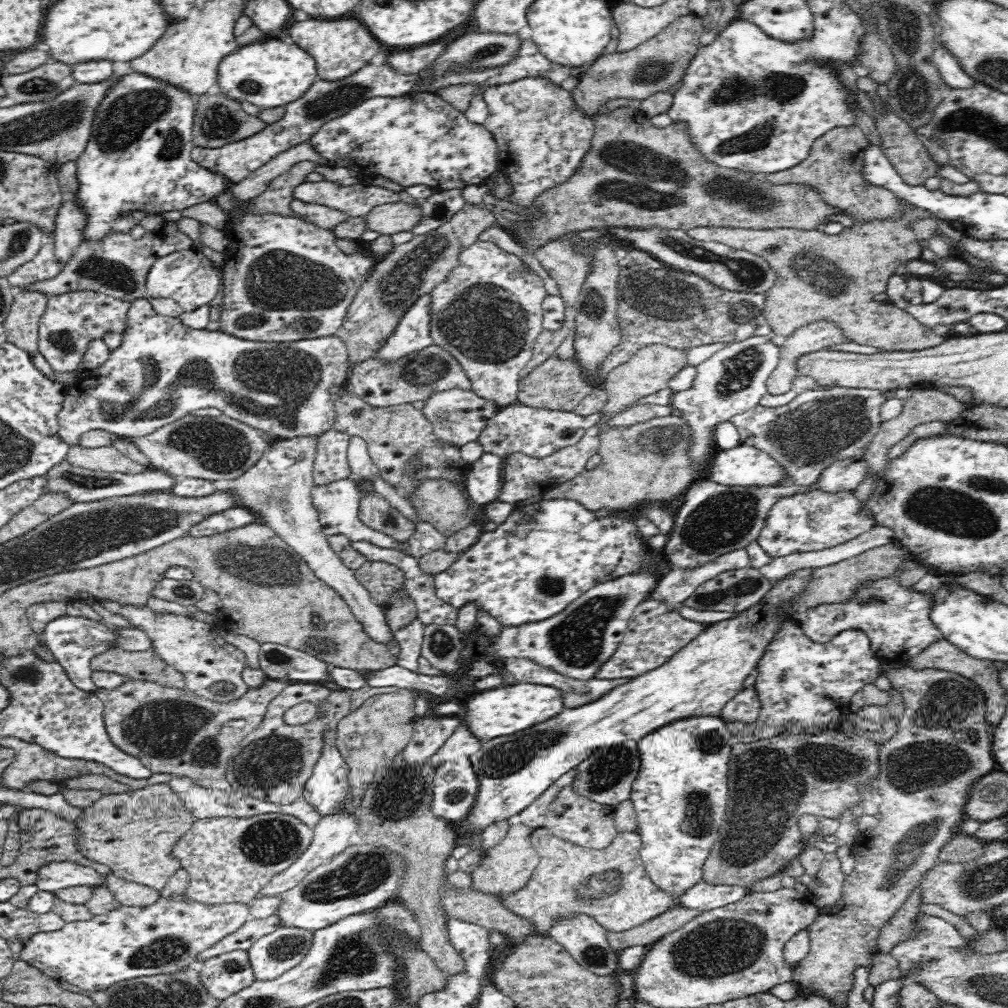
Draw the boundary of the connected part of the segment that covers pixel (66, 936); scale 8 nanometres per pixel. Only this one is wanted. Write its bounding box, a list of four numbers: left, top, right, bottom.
[19,897,248,992]

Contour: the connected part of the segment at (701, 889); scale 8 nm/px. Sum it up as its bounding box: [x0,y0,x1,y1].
[678,881,747,913]

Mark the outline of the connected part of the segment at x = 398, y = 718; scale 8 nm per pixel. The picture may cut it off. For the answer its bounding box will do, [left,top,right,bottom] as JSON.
[336,689,418,791]

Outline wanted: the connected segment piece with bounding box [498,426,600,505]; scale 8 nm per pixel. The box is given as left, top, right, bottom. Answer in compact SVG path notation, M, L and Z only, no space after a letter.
M594 426L582 436L577 444L562 448L562 450L558 450L554 455L546 456L546 458L532 458L520 452L510 454L510 457L504 458L503 482L500 494L498 494L498 500L518 505L535 491L551 488L552 486L574 478L586 468L588 460L593 455L598 454L600 447L599 434L599 429L597 426Z

